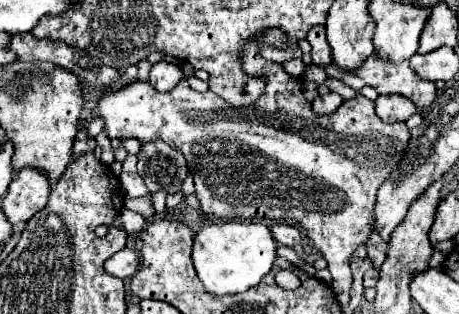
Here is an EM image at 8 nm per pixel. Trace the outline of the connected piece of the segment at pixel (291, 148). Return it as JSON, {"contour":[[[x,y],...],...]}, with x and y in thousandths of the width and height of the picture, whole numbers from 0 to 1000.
{"contour":[[[521,175],[527,197],[532,226],[540,239],[564,245],[580,239],[584,245],[584,271],[580,271],[580,290],[575,303],[545,341],[505,341],[497,334],[484,309],[475,309],[471,296],[462,290],[449,290],[449,296],[431,296],[423,290],[410,258],[392,258],[392,271],[383,271],[370,296],[344,296],[322,258],[292,258],[283,271],[270,271],[253,290],[227,290],[214,315],[214,334],[209,334],[209,373],[227,379],[227,417],[235,424],[240,443],[301,443],[305,455],[318,455],[318,449],[336,449],[336,443],[353,443],[362,449],[366,462],[375,462],[379,475],[397,481],[405,513],[410,513],[410,538],[414,538],[414,557],[423,564],[423,589],[427,589],[427,627],[436,634],[436,653],[440,653],[440,672],[449,685],[462,685],[462,691],[475,691],[475,697],[597,697],[597,704],[610,704],[610,697],[636,697],[636,704],[649,704],[662,729],[667,729],[667,748],[684,768],[688,793],[702,806],[702,818],[715,831],[715,863],[723,869],[723,914],[732,914],[736,927],[758,927],[763,908],[767,908],[767,863],[763,863],[763,812],[780,793],[784,774],[797,774],[819,704],[815,704],[815,653],[819,653],[819,615],[824,615],[824,596],[837,583],[837,570],[845,570],[845,545],[854,545],[854,519],[863,519],[863,506],[871,506],[871,494],[880,494],[885,468],[889,468],[889,443],[893,443],[893,411],[885,392],[837,392],[824,366],[819,366],[819,347],[815,347],[815,322],[797,315],[793,303],[776,303],[771,315],[758,315],[749,322],[736,354],[728,354],[723,366],[688,366],[671,328],[671,315],[662,309],[658,296],[658,252],[654,245],[636,245],[636,239],[623,239],[614,207],[610,201],[593,201],[593,194],[580,194],[571,175]]]}

